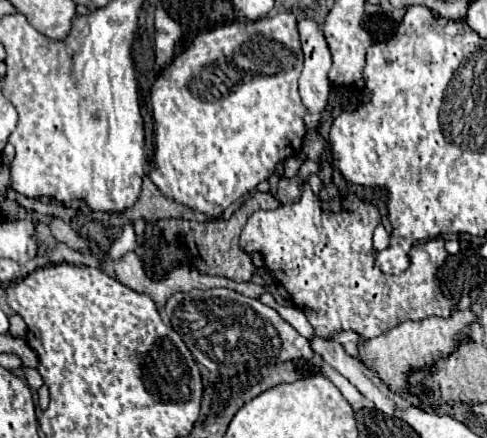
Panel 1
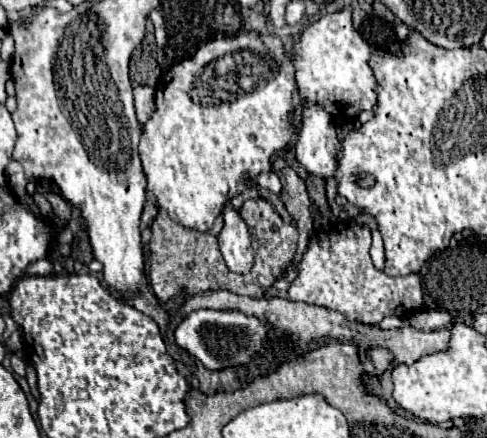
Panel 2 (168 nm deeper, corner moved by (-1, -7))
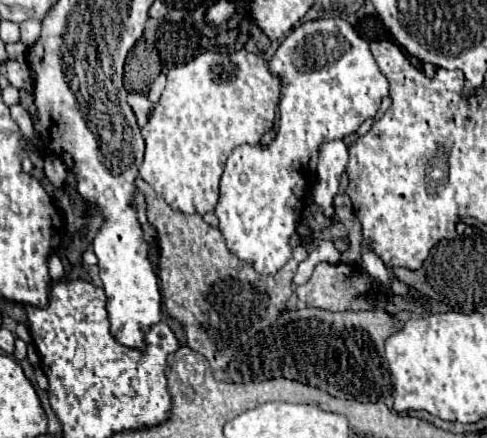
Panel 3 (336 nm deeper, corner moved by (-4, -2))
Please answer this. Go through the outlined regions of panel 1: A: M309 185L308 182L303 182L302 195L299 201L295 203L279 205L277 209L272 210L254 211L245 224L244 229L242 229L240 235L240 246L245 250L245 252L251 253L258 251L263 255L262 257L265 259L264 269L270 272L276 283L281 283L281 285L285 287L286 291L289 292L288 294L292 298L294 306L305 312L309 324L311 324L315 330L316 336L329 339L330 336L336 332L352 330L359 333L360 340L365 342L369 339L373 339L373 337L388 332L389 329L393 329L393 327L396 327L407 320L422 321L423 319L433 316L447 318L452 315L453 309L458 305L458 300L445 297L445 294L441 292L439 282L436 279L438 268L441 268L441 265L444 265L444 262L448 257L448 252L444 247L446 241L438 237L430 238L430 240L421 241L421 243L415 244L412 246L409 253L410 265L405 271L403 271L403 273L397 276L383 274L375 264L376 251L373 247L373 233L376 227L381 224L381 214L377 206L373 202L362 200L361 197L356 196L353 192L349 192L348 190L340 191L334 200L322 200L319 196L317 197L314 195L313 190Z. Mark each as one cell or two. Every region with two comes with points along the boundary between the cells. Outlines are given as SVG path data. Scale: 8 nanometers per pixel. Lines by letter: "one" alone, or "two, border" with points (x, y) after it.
A: one

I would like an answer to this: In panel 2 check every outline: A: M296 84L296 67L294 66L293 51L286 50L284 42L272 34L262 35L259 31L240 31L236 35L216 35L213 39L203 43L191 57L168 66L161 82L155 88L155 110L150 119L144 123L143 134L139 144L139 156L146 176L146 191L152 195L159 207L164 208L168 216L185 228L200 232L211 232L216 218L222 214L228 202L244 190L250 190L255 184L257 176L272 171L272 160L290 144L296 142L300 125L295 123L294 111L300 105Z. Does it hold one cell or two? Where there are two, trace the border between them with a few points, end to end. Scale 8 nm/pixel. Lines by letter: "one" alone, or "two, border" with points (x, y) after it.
A: one

